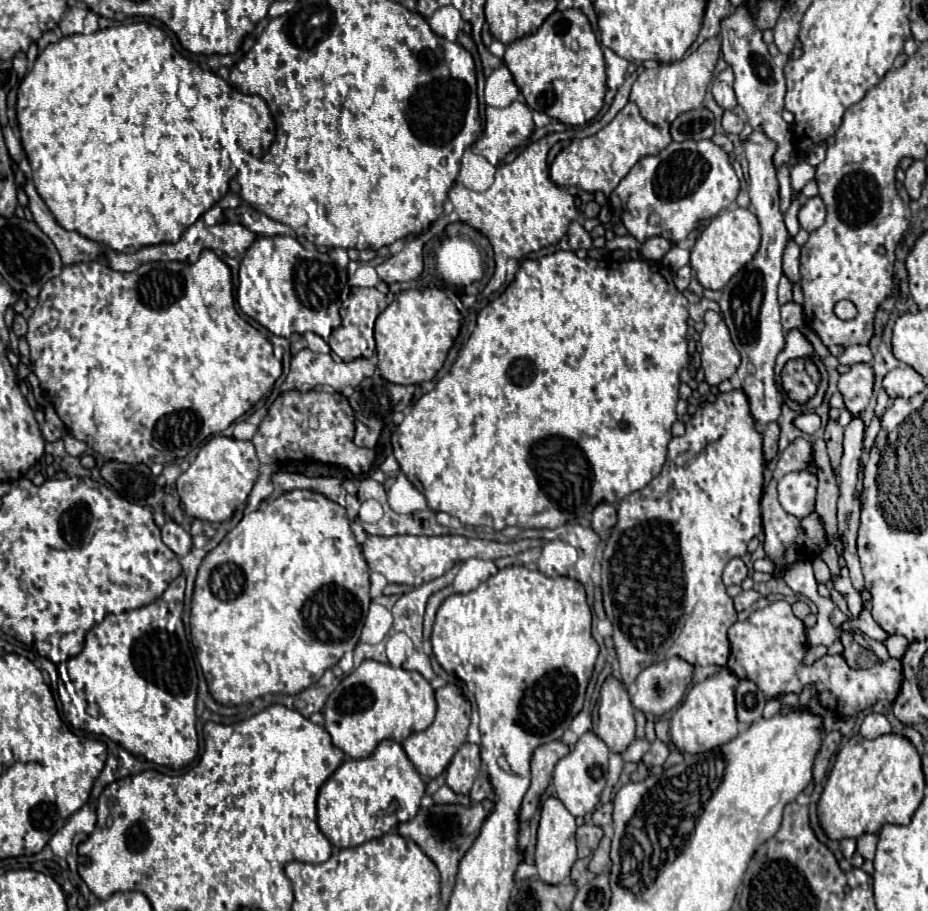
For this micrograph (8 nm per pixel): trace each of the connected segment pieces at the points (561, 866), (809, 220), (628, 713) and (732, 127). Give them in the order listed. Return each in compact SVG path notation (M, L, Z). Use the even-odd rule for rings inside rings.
M549 797L543 803L541 809L541 821L539 821L539 833L537 833L537 851L535 851L535 867L539 871L539 879L545 885L559 885L563 883L575 861L577 861L577 847L575 847L575 817L557 801L555 797Z
M813 197L807 199L799 211L799 225L801 229L813 233L817 231L825 221L825 205L821 201L821 197Z
M609 677L603 683L597 703L597 723L593 733L613 751L623 753L635 739L635 719L627 689L619 679Z
M723 111L721 125L723 125L725 133L737 133L739 135L743 131L743 121L733 111Z

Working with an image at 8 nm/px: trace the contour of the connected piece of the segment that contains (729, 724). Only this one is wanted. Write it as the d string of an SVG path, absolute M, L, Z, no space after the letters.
M721 667L715 675L691 687L691 691L671 717L671 737L679 751L703 753L737 737L739 721L735 711L735 687L739 685L739 681L741 679L733 675L727 667Z

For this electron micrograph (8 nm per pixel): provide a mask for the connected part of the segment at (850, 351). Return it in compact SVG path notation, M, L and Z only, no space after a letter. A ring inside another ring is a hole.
M851 345L845 349L845 353L839 357L839 363L841 365L855 365L855 363L869 363L873 359L871 355L871 349L867 345Z

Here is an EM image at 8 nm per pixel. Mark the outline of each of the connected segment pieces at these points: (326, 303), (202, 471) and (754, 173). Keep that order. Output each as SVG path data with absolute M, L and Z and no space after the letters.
M257 237L247 249L239 267L237 303L245 315L269 329L273 335L291 337L293 333L317 333L323 339L341 325L341 293L345 281L327 253L307 249L295 237Z
M223 435L212 436L201 446L195 461L177 479L176 491L187 515L221 523L231 519L236 510L243 510L255 481L259 477L259 459L251 441L239 441Z
M753 131L743 141L745 157L749 161L749 197L751 207L761 225L761 245L757 255L725 285L723 295L719 299L723 321L727 323L733 343L741 355L741 365L737 369L737 377L741 379L741 389L747 393L751 403L751 413L757 425L767 425L777 421L781 415L781 397L775 385L775 359L777 353L785 345L785 335L779 321L779 301L777 301L777 283L783 275L783 251L789 241L789 233L783 221L783 213L779 211L779 183L777 169L771 163L773 157L773 141L765 137L761 131Z

